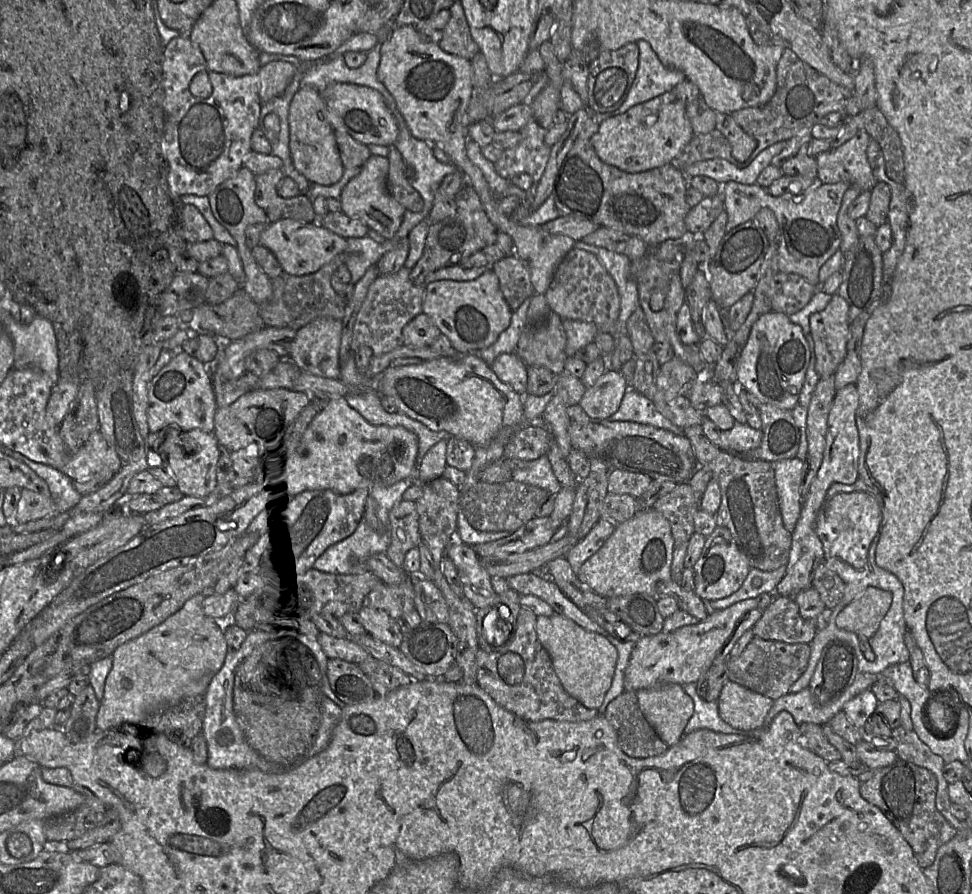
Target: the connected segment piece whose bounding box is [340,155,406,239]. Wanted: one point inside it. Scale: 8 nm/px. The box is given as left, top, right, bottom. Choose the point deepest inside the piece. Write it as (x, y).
(365, 197)

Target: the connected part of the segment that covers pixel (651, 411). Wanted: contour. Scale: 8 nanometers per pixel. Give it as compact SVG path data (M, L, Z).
M628 385L618 410L609 417L609 420L646 424L675 434L683 434L684 430L664 417L650 399Z

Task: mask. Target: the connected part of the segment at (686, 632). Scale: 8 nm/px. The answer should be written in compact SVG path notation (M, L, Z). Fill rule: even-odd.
M748 598L716 610L696 624L685 625L672 632L660 631L654 635L643 636L635 643L625 669L624 691L637 692L662 684L682 686L696 683L711 666L736 623L757 606L756 598Z

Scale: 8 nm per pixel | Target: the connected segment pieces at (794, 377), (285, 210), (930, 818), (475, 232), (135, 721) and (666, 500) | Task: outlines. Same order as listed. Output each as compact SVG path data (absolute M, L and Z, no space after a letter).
M779 312L762 315L752 326L741 353L737 384L760 401L791 411L798 403L809 364L809 347L802 328Z
M269 169L256 175L254 199L268 216L268 222L280 219L294 219L302 222L318 221L309 195L300 193L291 198L283 198L278 194L277 185L285 176L282 169Z
M904 760L878 768L867 769L857 777L860 794L869 803L877 806L901 832L912 847L915 858L922 869L934 862L940 846L950 841L955 829L936 807L937 778L929 769Z
M464 185L455 195L457 211L454 216L430 223L422 257L410 270L409 278L416 286L423 285L426 276L440 268L460 265L463 261L497 241L499 230L487 216L479 195L471 185Z
M203 593L192 596L162 623L115 649L111 656L112 668L105 680L104 695L99 701L97 730L135 728L167 706L206 694L212 678L224 663L228 647L222 622L206 616L203 612L204 597Z
M688 482L677 483L669 493L660 497L652 506L669 521L674 547L688 542L694 531L694 515L699 507Z

